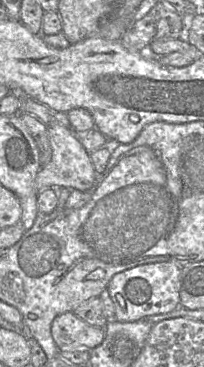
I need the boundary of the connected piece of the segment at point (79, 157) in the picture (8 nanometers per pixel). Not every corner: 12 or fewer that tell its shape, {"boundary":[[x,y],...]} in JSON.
{"boundary":[[48,126],[50,161],[37,192],[92,191],[98,173],[70,127]]}

